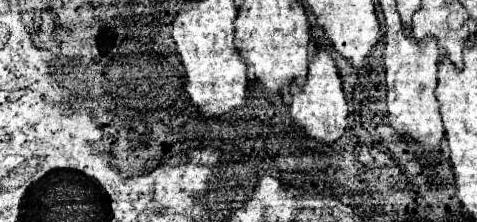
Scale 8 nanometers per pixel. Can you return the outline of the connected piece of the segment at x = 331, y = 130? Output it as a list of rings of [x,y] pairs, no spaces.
[[[324,46],[316,48],[316,52],[308,64],[306,82],[302,86],[300,84],[290,86],[290,98],[292,98],[290,116],[296,122],[296,126],[302,128],[308,136],[318,138],[326,144],[330,144],[342,136],[342,132],[346,128],[348,102],[342,94],[342,80],[338,74],[338,66]]]

